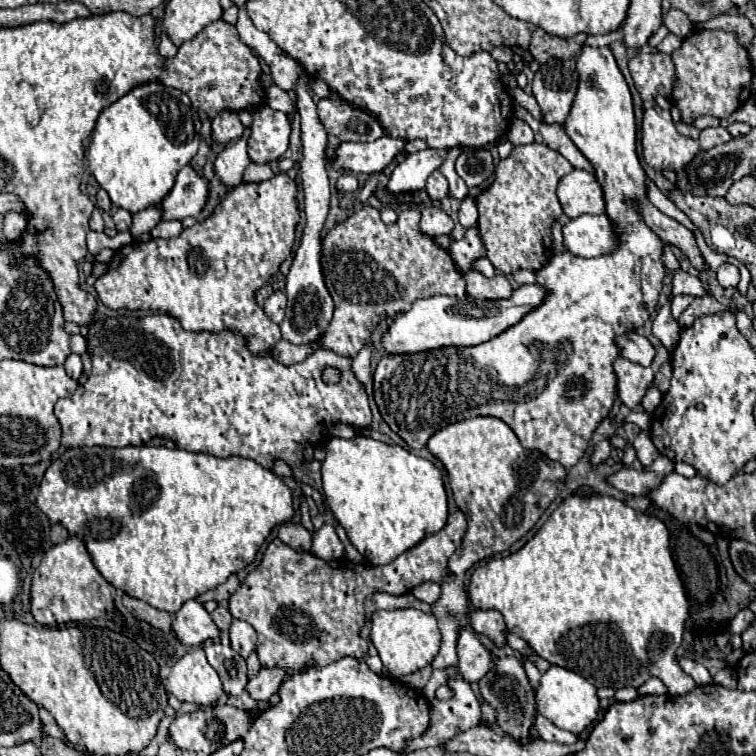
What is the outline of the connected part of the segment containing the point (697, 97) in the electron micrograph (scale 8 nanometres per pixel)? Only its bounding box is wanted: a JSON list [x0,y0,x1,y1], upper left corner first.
[671,29,753,123]

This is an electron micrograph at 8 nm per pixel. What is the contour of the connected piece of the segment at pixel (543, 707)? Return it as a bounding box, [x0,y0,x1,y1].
[535,665,599,735]

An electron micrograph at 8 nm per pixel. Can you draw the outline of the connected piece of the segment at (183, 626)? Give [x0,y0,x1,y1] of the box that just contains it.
[173,601,221,647]

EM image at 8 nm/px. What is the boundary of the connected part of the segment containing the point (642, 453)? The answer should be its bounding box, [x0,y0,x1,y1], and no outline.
[633,431,659,467]

